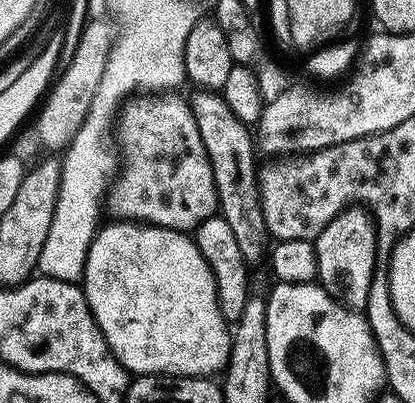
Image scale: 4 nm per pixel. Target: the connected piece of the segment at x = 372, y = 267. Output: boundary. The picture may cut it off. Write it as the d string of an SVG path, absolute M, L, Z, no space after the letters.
M349 209L326 225L314 242L318 257L316 274L320 286L349 309L367 308L372 276L378 271L376 224L372 222L371 216L362 209Z

